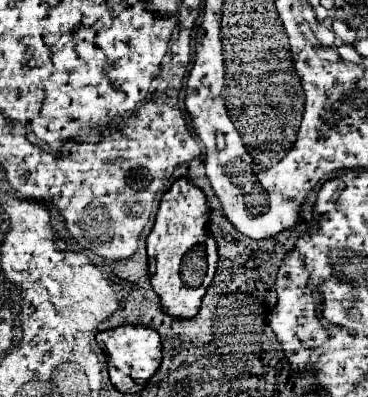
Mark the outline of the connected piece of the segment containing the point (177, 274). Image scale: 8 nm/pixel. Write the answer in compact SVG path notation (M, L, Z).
M179 178L171 190L165 192L153 230L147 236L151 286L159 296L161 308L171 318L193 318L199 312L201 300L215 274L217 244L215 238L209 236L207 220L209 210L205 194L187 178Z

